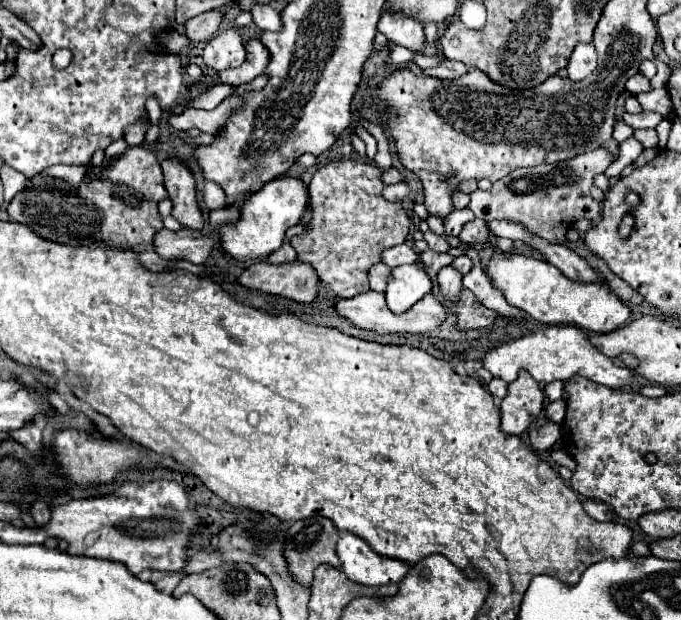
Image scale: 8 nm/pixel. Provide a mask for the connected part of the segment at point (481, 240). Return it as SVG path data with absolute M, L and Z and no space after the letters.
M474 220L474 222L468 222L464 226L464 230L460 232L460 240L466 242L466 244L488 244L490 242L490 230L488 226L482 222L482 220Z

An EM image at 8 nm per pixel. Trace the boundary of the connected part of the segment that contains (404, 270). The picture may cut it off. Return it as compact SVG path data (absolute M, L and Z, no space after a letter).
M408 264L392 268L384 294L388 308L394 314L402 314L430 290L432 290L430 276L418 264Z

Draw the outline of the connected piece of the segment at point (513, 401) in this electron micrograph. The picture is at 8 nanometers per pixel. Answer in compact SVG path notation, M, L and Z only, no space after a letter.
M522 370L518 378L508 384L508 394L502 400L502 432L510 436L524 434L540 416L544 394L540 386Z

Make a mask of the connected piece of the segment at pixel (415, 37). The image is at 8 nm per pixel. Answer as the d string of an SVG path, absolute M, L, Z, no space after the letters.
M384 10L378 22L378 32L388 36L390 42L410 48L414 52L420 52L426 42L422 24L416 18L402 14L400 10Z

